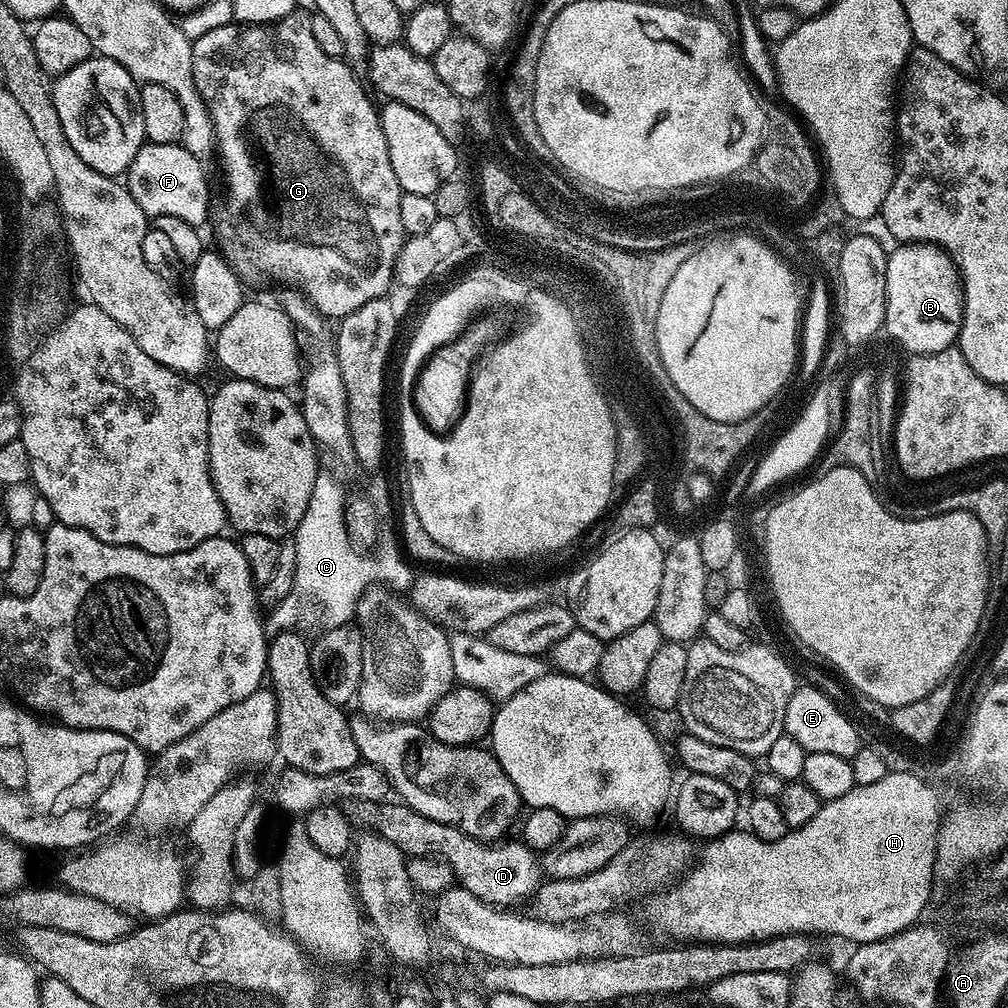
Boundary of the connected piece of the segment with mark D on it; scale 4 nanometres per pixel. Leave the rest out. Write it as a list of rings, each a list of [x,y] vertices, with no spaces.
[[[345,800],[342,807],[353,829],[375,832],[394,842],[405,857],[410,856],[444,856],[454,870],[459,887],[470,890],[482,902],[493,906],[512,906],[516,900],[531,897],[542,883],[542,864],[537,853],[527,844],[517,842],[497,842],[483,844],[481,840],[462,834],[454,826],[434,822],[409,808],[403,802],[381,802],[379,800]]]

